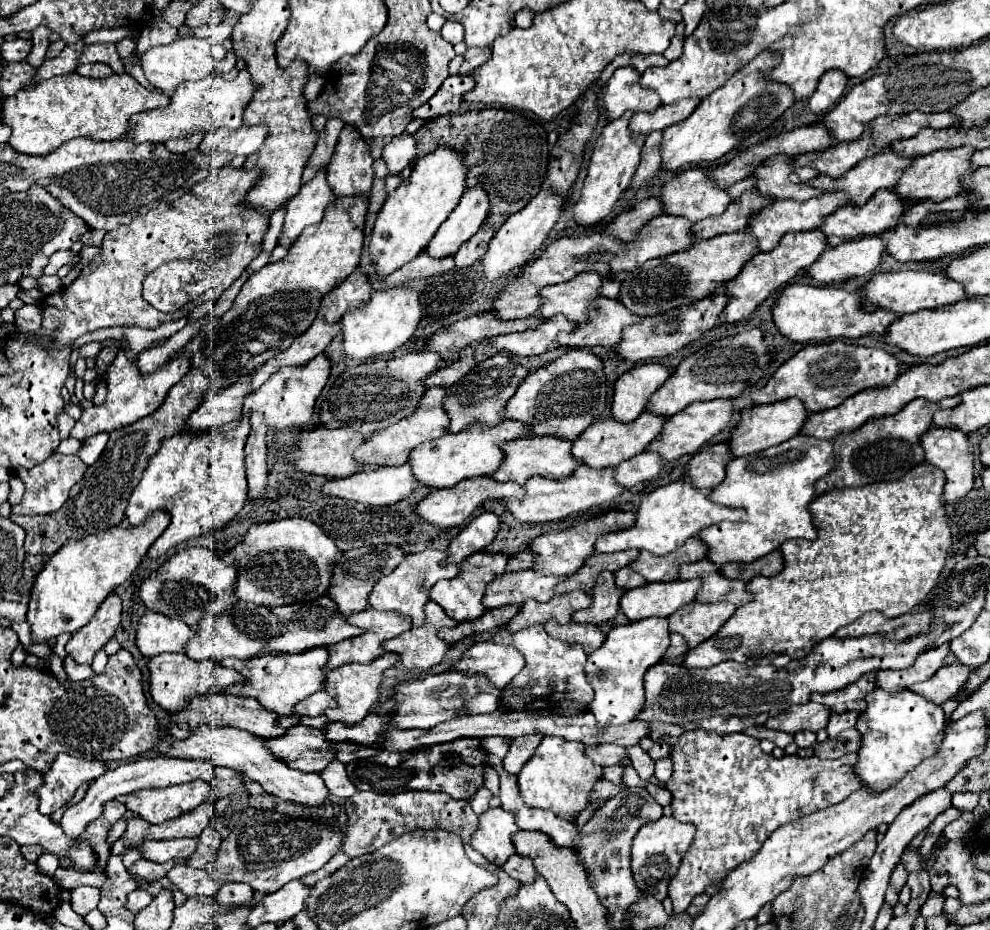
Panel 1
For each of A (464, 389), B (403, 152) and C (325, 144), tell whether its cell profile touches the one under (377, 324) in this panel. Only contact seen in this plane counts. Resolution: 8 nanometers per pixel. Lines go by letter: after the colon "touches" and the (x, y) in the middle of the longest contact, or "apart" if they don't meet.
A: apart
B: apart
C: apart

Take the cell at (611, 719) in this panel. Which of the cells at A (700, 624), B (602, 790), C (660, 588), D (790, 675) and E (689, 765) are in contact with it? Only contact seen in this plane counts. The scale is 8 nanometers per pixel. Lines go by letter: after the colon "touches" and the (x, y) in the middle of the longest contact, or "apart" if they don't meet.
A: touches (668, 625)
B: apart
C: touches (647, 618)
D: touches (644, 686)
E: apart

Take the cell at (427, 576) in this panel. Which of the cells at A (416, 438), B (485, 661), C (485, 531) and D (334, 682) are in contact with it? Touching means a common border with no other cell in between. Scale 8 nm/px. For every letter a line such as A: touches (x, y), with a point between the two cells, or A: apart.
A: apart
B: apart
C: touches (451, 562)
D: apart

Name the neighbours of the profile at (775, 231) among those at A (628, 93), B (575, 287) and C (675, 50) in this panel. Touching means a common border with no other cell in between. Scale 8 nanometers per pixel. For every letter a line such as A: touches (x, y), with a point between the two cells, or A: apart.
A: apart
B: apart
C: apart

